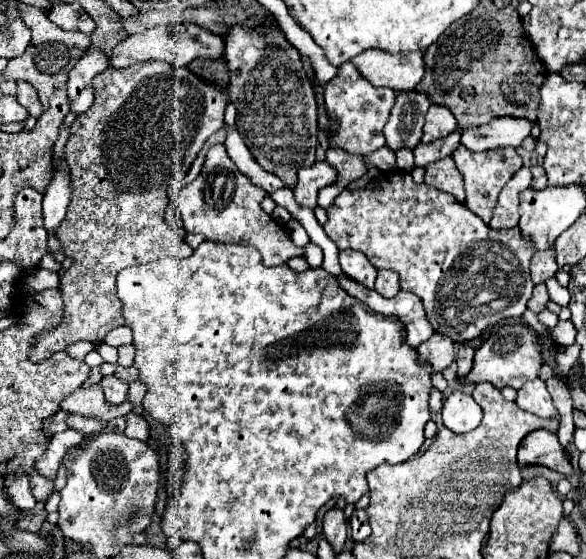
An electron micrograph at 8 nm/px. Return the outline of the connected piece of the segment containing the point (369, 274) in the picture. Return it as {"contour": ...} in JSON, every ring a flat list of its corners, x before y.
{"contour":[[340,250,338,254,340,258,340,266,342,266,342,272,346,276,350,276,352,280,372,288,374,286,374,280,376,280,376,268,370,264,370,260,358,252,358,250]]}

